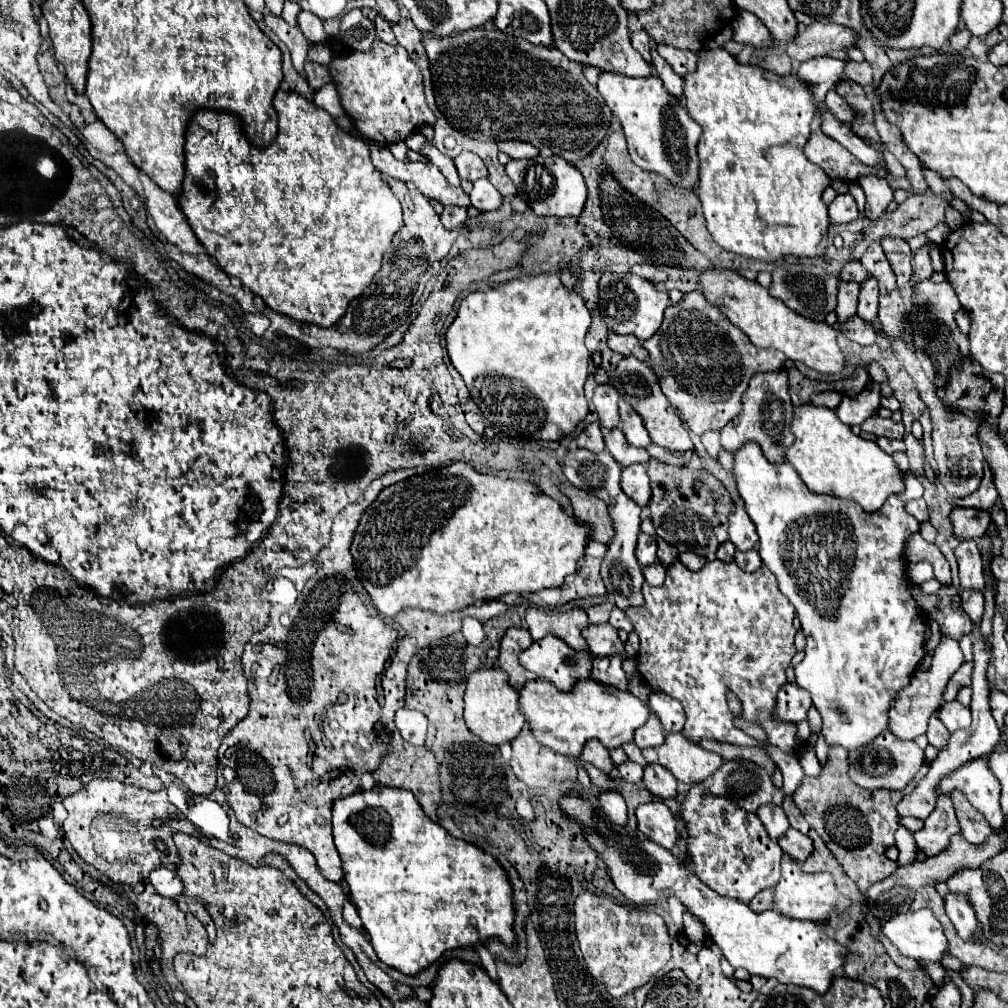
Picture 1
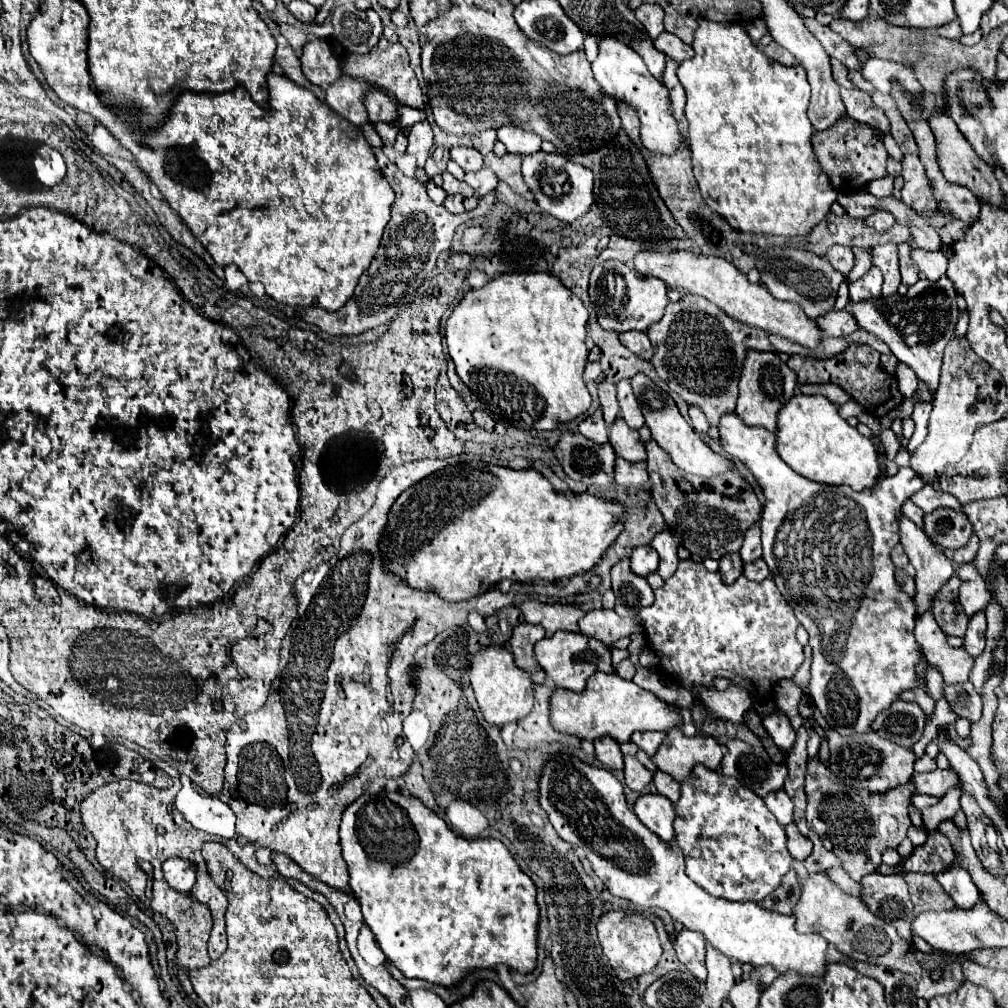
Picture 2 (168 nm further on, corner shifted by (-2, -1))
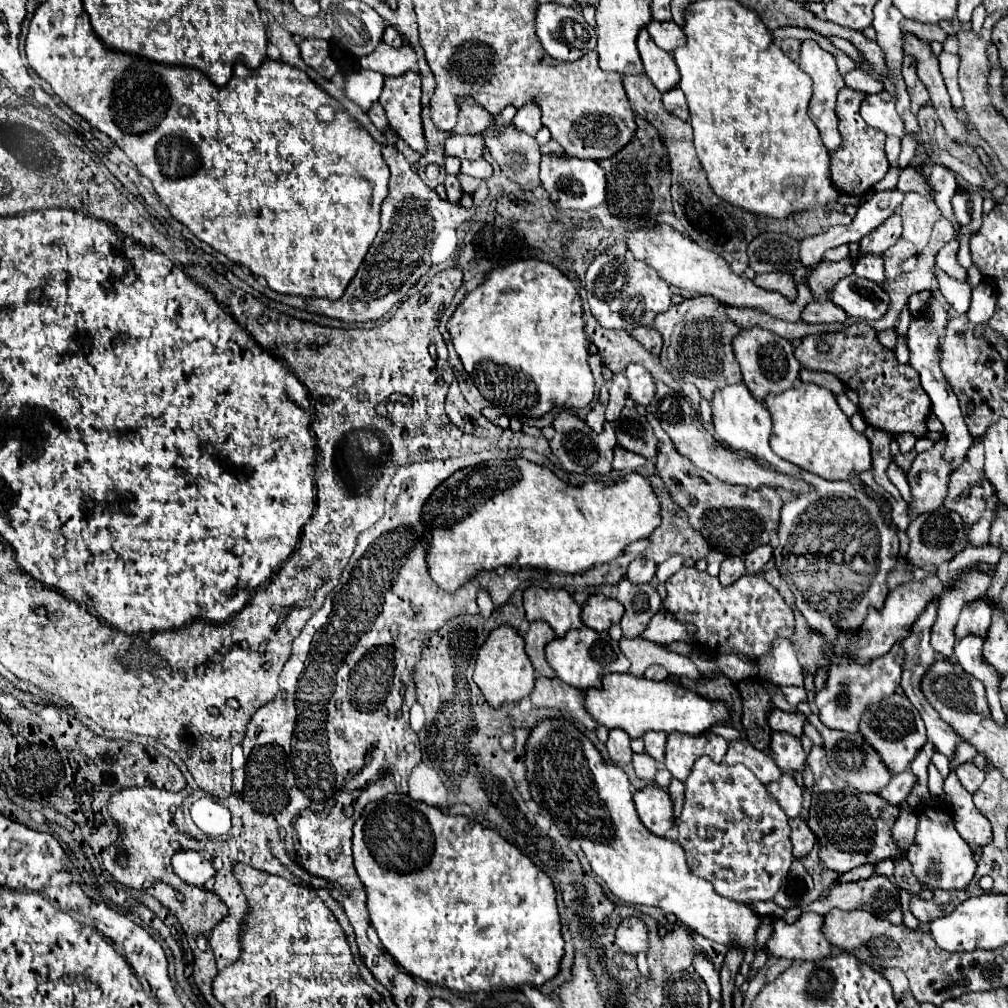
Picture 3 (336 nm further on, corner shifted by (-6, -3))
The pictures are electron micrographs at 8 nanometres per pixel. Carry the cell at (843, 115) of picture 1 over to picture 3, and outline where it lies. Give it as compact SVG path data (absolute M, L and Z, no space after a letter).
M885 90L865 96L861 104L861 116L869 126L885 132L887 136L901 138L905 134L903 118L895 110L895 96Z

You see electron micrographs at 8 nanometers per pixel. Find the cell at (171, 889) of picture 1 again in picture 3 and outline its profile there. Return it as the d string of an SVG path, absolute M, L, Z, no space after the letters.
M177 852L171 860L171 866L175 874L191 886L203 886L215 874L211 860L199 852Z

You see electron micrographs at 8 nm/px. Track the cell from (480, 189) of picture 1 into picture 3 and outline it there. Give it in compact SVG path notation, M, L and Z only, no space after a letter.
M479 158L477 162L461 160L461 172L469 174L473 178L479 178L479 180L487 180L487 178L493 176L493 168L491 168L491 164L485 158Z

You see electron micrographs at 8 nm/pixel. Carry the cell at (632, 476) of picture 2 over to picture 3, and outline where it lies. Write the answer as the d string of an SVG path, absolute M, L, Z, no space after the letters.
M619 446L615 448L615 458L613 458L613 468L615 470L627 470L627 472L635 472L639 468L645 466L645 458L633 454L633 452L627 452L627 450L621 450Z

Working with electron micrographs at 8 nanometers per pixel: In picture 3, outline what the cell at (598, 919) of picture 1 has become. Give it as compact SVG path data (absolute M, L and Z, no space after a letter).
M625 918L617 932L615 932L615 944L629 956L637 956L639 952L649 950L649 934L647 926L643 924L641 918Z

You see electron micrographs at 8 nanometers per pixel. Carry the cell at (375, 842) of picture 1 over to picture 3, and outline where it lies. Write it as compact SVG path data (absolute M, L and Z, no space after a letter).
M391 794L383 800L369 802L359 816L359 820L353 826L353 858L355 858L355 870L365 886L367 892L367 908L371 924L375 926L383 948L413 976L427 980L437 986L447 986L449 990L457 990L463 994L473 994L479 990L491 992L493 988L513 988L519 984L531 984L541 986L549 978L553 978L559 970L559 960L563 956L563 938L561 938L561 924L559 924L559 912L555 902L555 890L545 872L541 872L525 854L521 854L513 844L509 844L505 838L501 838L495 830L489 830L481 826L479 822L473 822L465 816L449 816L441 812L435 806L429 806L425 802L417 802L409 796Z

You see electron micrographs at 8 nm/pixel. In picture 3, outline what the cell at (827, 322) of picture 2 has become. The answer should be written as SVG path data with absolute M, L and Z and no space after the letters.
M825 300L825 302L807 304L801 314L801 320L807 324L833 324L833 322L845 324L847 314L831 300Z

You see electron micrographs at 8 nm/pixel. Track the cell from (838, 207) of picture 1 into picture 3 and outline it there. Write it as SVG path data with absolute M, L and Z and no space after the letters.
M951 240L951 242L947 242L939 252L937 252L937 266L941 268L941 270L945 270L951 278L957 278L957 280L965 280L965 270L957 264L957 260L955 260L955 254L957 254L957 250L959 250L959 242L957 240Z

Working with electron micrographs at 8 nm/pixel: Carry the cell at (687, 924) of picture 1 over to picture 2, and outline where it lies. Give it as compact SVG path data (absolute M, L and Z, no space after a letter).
M679 934L675 940L677 958L685 964L685 968L699 980L705 980L705 938L701 934Z

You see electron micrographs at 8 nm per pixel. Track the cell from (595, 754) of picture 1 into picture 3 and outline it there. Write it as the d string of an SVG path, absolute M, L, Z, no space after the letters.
M609 730L607 740L607 752L615 764L631 764L631 748L629 748L629 736L623 730Z

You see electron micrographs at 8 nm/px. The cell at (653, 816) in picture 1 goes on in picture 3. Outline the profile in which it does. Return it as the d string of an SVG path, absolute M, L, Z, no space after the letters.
M645 786L635 794L635 808L641 822L659 836L665 836L675 826L673 802L669 794L657 786Z

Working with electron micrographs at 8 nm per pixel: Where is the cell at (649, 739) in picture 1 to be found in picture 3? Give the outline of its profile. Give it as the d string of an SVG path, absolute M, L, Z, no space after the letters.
M647 732L643 736L645 740L645 752L649 756L653 756L657 762L665 760L665 742L667 742L667 734L665 732Z

